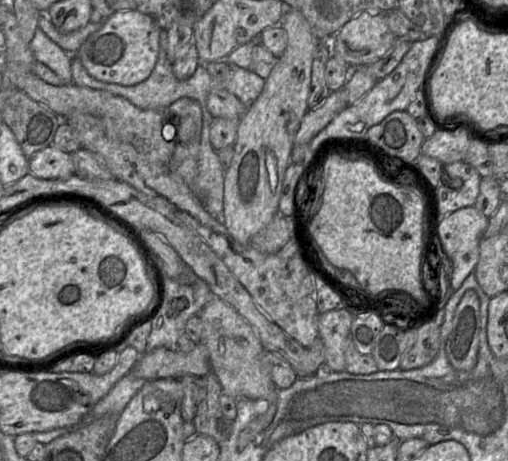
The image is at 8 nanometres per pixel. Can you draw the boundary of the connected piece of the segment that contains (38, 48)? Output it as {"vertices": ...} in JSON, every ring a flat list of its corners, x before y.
{"vertices":[[39,27,29,43,35,59,56,73,64,84,71,84,71,61,74,57,53,42]]}

